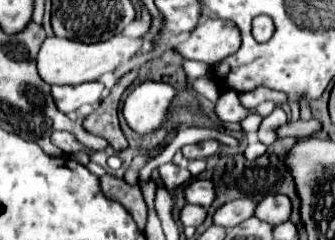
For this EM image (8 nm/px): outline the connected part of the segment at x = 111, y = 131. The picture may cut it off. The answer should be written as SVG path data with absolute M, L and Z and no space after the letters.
M129 71L127 75L123 75L111 89L111 93L101 101L99 109L93 111L93 115L89 115L83 121L83 129L91 135L99 135L103 139L109 141L109 145L115 151L125 151L127 149L127 139L123 135L123 131L119 129L119 119L117 119L117 107L119 107L119 99L123 95L123 91L133 83L133 79L137 77L137 71Z

